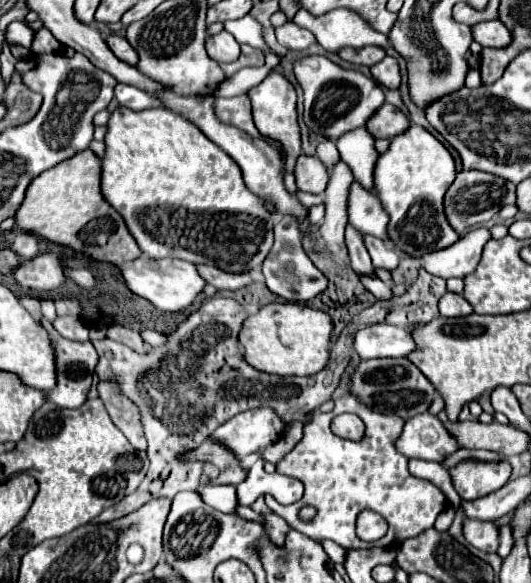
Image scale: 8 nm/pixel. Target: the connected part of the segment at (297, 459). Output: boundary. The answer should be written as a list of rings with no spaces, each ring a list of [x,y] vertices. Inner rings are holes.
[[[343,396],[335,400],[335,408],[327,414],[315,410],[315,414],[303,426],[301,442],[281,462],[277,462],[277,472],[301,480],[305,484],[305,494],[299,502],[289,506],[279,504],[273,496],[265,494],[267,506],[275,514],[283,516],[289,522],[289,526],[303,532],[311,540],[333,540],[349,550],[367,546],[397,546],[399,542],[403,542],[403,538],[419,536],[423,530],[431,528],[435,518],[443,512],[443,508],[447,506],[447,496],[435,484],[413,478],[409,474],[407,458],[399,454],[393,446],[401,428],[403,420],[399,420],[397,416],[373,412],[355,396]],[[343,412],[357,414],[365,422],[365,436],[359,442],[343,440],[331,432],[329,424],[333,416]],[[303,506],[317,508],[315,518],[303,520],[299,516]],[[363,510],[373,510],[387,520],[389,530],[381,540],[369,544],[357,538],[355,520]]]

